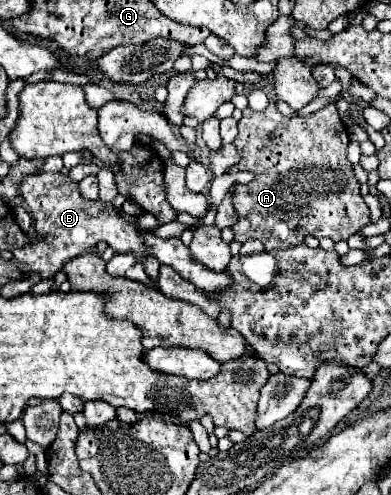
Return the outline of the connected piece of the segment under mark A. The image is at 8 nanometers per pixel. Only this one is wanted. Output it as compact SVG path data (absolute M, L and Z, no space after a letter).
M271 101L265 111L253 111L251 107L243 109L239 121L239 135L235 139L237 149L241 151L241 161L231 167L231 171L253 171L255 179L249 185L235 185L233 205L239 213L239 221L233 225L235 241L245 243L247 239L259 239L267 251L289 249L307 235L317 239L329 237L333 241L347 241L351 235L361 231L371 223L371 215L363 197L359 193L359 181L353 175L353 167L347 159L349 133L337 115L335 105L327 105L321 111L309 117L283 117Z

